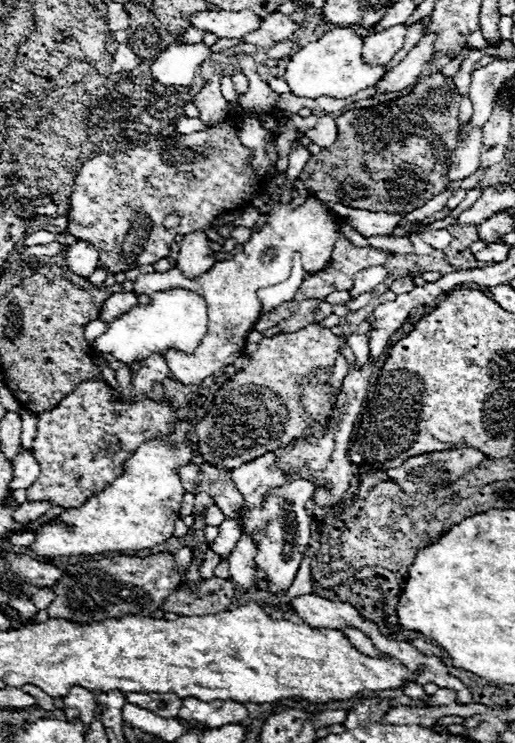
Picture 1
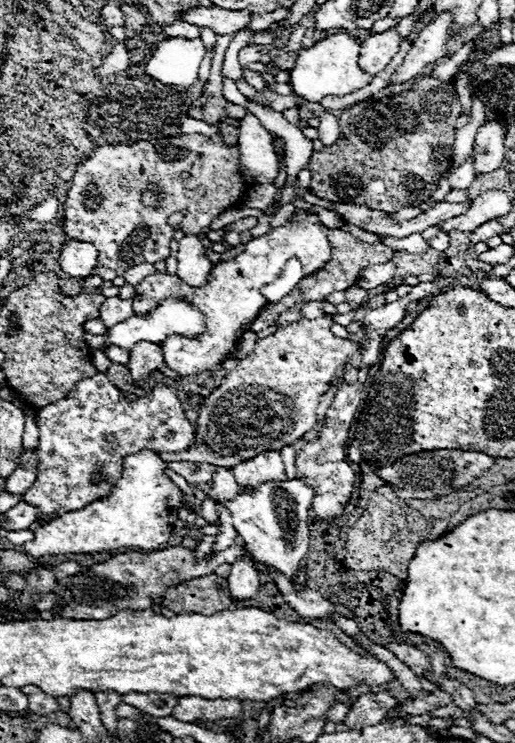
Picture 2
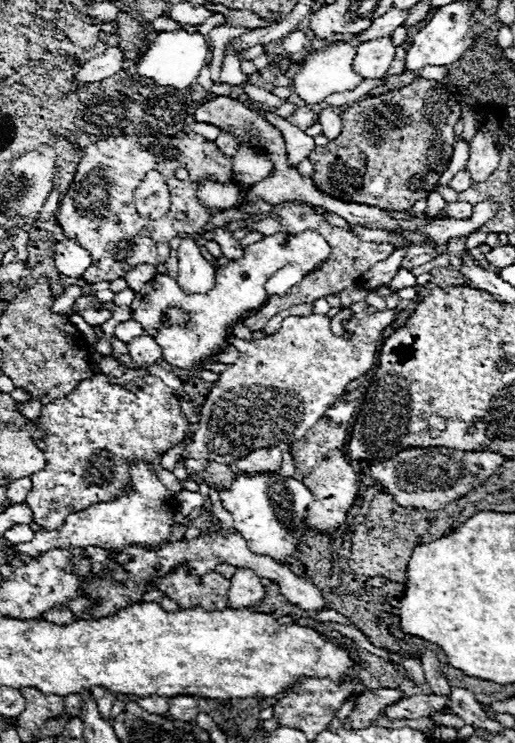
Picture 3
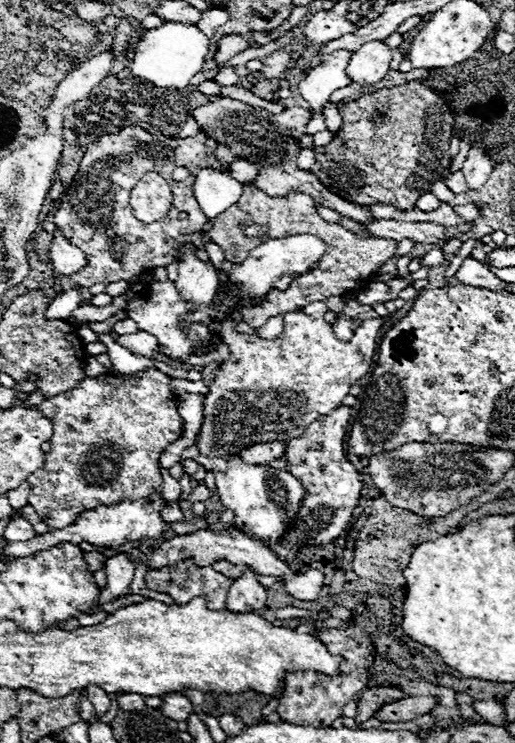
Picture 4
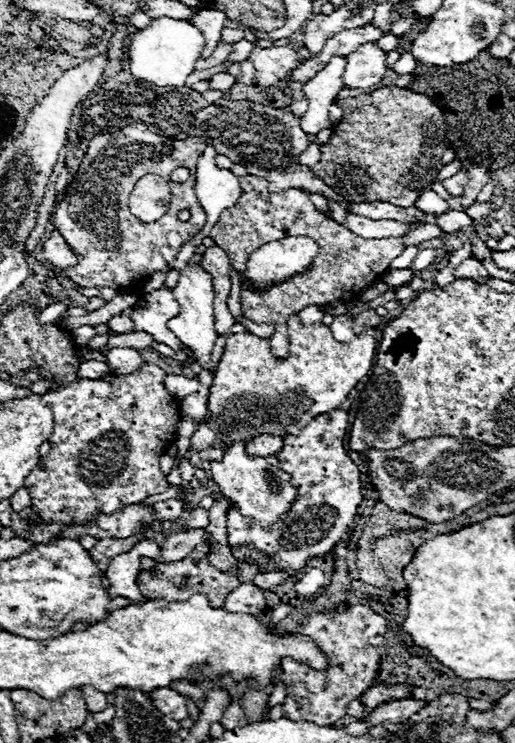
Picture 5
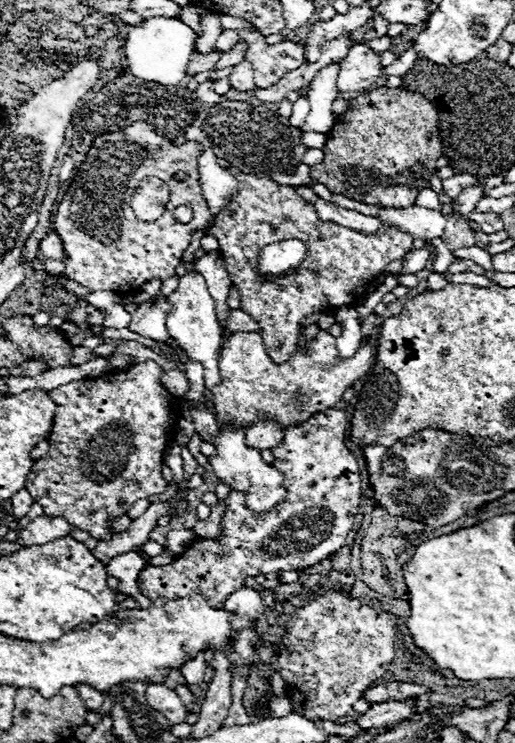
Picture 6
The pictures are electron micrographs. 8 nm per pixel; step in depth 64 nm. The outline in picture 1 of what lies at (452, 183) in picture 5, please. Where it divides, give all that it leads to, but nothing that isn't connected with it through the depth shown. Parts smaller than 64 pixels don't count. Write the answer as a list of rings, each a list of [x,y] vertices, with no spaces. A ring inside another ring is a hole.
[[[474,128],[466,140],[458,140],[458,148],[454,150],[450,164],[450,180],[464,180],[476,172],[480,164],[482,134],[482,128]]]

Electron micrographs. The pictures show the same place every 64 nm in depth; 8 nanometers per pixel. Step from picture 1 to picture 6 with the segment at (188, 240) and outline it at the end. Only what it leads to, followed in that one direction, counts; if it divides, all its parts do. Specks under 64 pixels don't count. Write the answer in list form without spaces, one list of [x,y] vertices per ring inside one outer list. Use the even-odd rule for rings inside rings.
[[[196,270],[194,272],[186,272],[180,278],[178,288],[168,298],[174,304],[172,314],[168,314],[168,318],[166,318],[168,334],[176,340],[176,344],[182,350],[186,350],[186,354],[192,360],[202,362],[202,366],[204,366],[204,380],[206,380],[206,388],[208,388],[206,394],[210,396],[212,386],[216,386],[220,382],[220,370],[218,370],[220,354],[218,354],[218,348],[220,348],[220,340],[222,340],[222,330],[218,326],[218,318],[216,318],[216,312],[214,312],[214,300],[212,300],[212,296],[208,292],[206,280]]]

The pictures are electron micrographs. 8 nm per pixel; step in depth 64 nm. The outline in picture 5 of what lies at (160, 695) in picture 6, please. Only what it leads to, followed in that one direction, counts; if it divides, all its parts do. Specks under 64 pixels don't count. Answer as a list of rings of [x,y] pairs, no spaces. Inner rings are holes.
[[[160,688],[150,692],[150,700],[152,704],[162,710],[162,714],[174,718],[176,722],[188,718],[188,708],[186,708],[186,698],[170,688]]]

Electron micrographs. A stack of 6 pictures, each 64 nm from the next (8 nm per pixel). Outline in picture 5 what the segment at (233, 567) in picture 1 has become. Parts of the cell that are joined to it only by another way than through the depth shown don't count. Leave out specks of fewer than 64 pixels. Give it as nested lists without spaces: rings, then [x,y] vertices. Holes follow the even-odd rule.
[[[244,582],[228,594],[224,608],[228,612],[246,612],[246,614],[258,616],[266,608],[264,590],[260,586],[256,586],[254,582]]]

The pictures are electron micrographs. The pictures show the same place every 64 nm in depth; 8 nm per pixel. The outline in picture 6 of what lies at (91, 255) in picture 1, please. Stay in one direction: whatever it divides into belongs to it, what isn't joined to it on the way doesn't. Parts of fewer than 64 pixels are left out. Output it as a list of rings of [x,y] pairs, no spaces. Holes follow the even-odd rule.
[[[50,232],[42,242],[40,242],[40,252],[44,258],[52,258],[52,260],[66,260],[66,252],[64,252],[64,242],[56,232]]]

